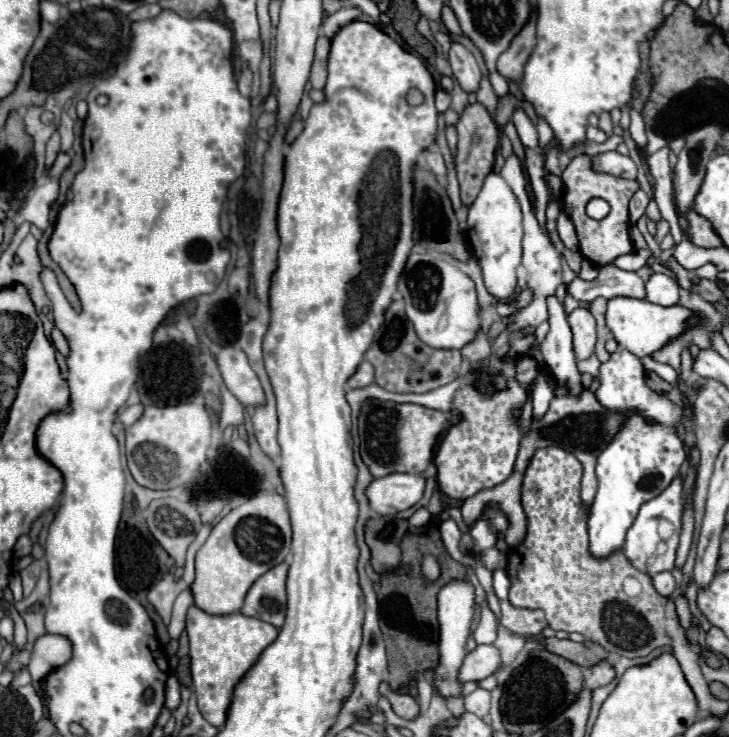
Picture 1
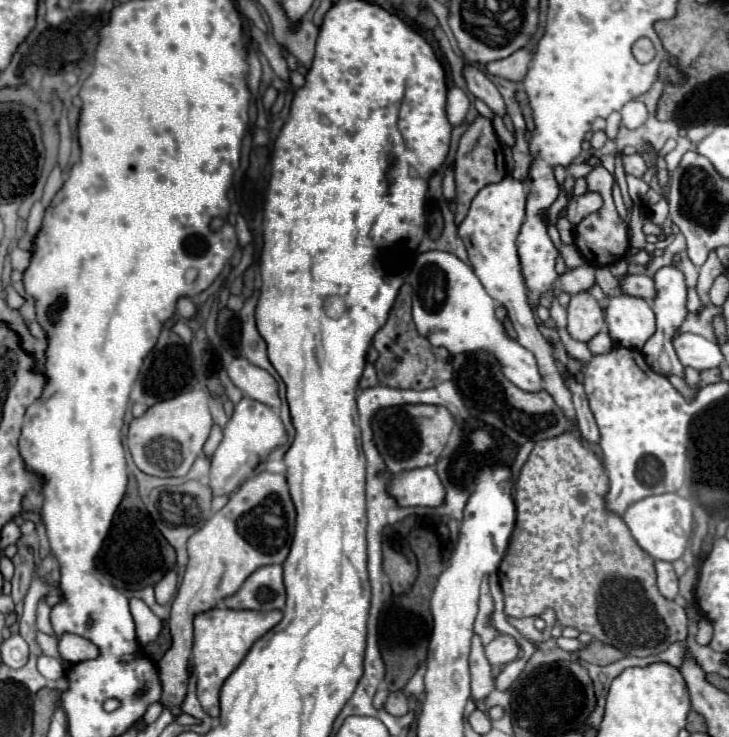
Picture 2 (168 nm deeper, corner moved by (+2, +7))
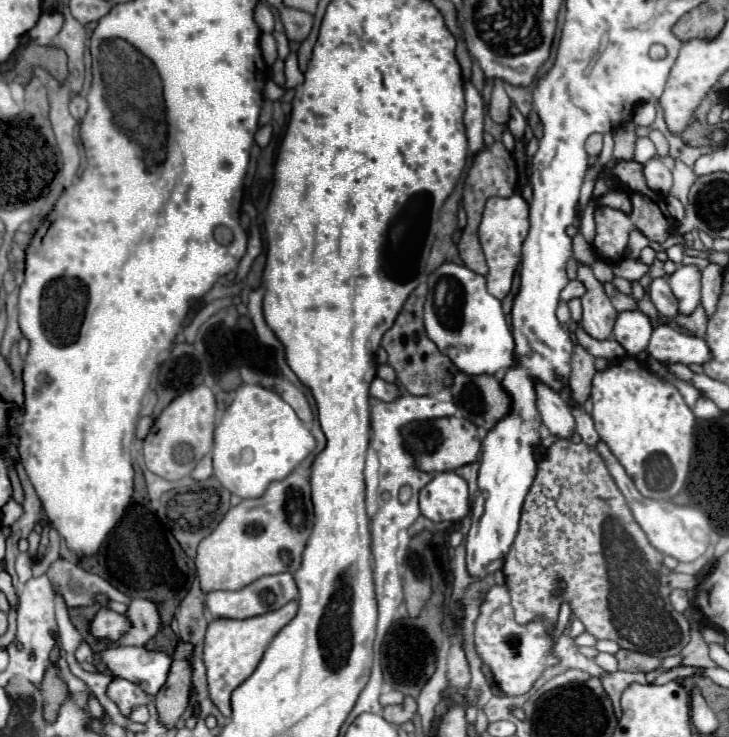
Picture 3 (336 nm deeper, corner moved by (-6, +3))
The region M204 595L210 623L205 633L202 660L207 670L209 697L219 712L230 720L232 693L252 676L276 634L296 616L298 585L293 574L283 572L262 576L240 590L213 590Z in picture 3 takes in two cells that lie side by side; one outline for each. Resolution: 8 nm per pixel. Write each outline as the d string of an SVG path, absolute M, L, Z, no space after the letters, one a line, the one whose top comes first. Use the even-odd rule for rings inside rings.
M283 572L282 574L262 576L249 586L240 590L213 590L204 594L204 605L209 618L246 619L254 616L261 616L267 612L273 612L285 606L290 600L299 597L298 585L293 574Z
M299 599L290 600L285 606L261 616L242 620L228 618L210 618L206 637L204 638L203 662L207 670L207 682L210 699L218 707L226 719L230 720L231 695L252 673L275 638L276 634L296 616L299 608Z

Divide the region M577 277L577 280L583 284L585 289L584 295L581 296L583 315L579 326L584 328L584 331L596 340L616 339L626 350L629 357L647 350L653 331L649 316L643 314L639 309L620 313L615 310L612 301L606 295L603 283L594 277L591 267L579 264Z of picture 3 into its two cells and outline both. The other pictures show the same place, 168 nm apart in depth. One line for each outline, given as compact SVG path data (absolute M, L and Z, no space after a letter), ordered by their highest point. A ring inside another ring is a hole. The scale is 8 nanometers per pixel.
M583 264L577 268L577 277L585 289L581 296L583 315L579 326L596 340L613 339L614 323L619 312L606 295L603 283L594 277L591 267Z
M639 309L618 313L614 323L613 339L626 350L629 357L647 350L653 331L649 316Z

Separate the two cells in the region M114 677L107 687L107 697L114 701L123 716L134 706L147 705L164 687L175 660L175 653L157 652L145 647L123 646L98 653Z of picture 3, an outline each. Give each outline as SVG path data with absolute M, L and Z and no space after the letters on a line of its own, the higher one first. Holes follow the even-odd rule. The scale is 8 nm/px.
M134 646L109 648L98 654L112 677L133 682L151 697L156 697L166 684L175 660L175 653Z
M113 678L107 687L107 697L114 701L123 716L130 713L134 706L147 705L153 701L153 697L147 696L145 692L128 680Z

